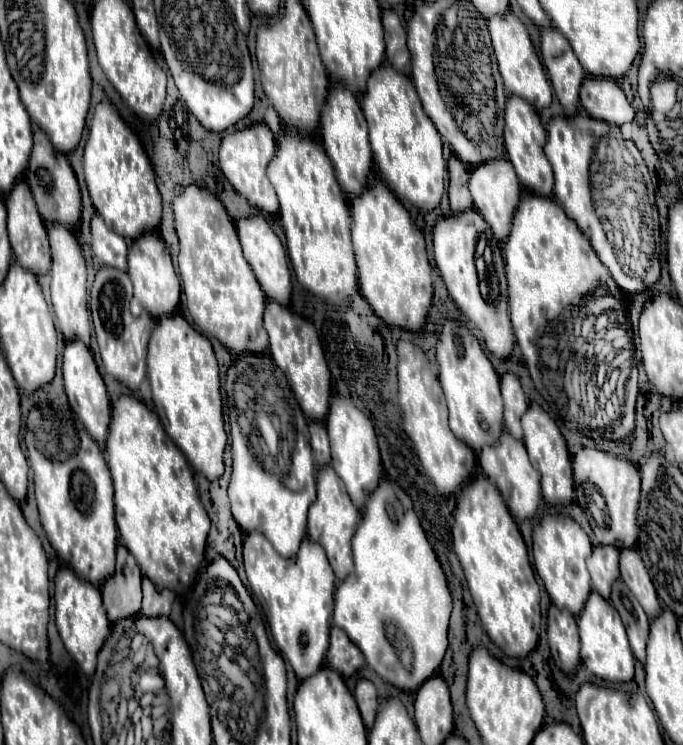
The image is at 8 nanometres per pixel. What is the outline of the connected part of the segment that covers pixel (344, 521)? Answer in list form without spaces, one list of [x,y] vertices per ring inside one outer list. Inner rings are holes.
[[[327,465],[321,467],[317,471],[317,499],[311,505],[309,511],[309,523],[307,523],[307,537],[319,545],[323,545],[323,549],[327,551],[329,563],[337,575],[337,581],[343,581],[353,567],[351,561],[351,537],[355,533],[355,527],[359,523],[359,511],[353,505],[353,501],[349,499],[343,481],[339,479],[339,475],[335,475],[335,471]]]

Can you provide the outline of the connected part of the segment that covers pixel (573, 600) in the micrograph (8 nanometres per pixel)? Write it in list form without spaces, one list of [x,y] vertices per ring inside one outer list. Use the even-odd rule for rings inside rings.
[[[545,511],[539,517],[539,523],[533,531],[533,557],[535,557],[535,569],[545,583],[545,589],[551,597],[551,601],[557,607],[569,609],[571,613],[579,615],[583,609],[583,603],[587,601],[587,595],[591,593],[591,577],[587,571],[587,557],[591,555],[593,545],[583,531],[583,527],[557,511]]]

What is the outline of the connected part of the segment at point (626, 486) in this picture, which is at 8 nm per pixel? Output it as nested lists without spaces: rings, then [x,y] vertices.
[[[585,447],[579,453],[575,453],[573,457],[573,477],[579,483],[595,483],[595,487],[601,491],[601,495],[607,501],[607,511],[609,511],[609,527],[603,533],[603,543],[605,545],[615,545],[619,549],[625,547],[633,547],[633,543],[637,541],[637,507],[639,507],[639,491],[641,491],[641,477],[637,467],[613,453],[605,453],[601,449],[595,447]]]

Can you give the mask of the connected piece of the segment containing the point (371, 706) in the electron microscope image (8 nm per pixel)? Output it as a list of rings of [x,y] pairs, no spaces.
[[[359,679],[355,687],[355,699],[359,705],[359,711],[363,715],[365,725],[371,729],[371,723],[375,721],[375,711],[377,711],[377,689],[371,681]]]

